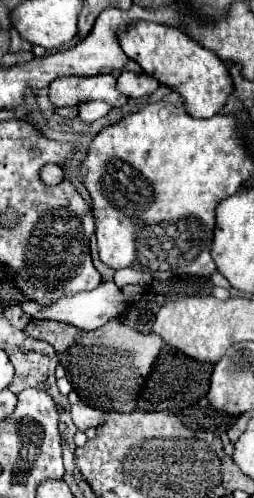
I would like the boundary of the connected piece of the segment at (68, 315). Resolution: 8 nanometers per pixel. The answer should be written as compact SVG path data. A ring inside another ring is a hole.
M102 282L98 288L90 290L90 292L80 292L76 296L64 296L60 298L56 304L52 306L40 306L34 302L18 302L18 306L30 316L30 318L46 318L46 320L58 320L58 322L66 322L72 324L76 328L82 330L96 330L102 324L106 324L112 318L118 318L124 308L126 308L126 298L122 294L122 290L114 284L114 282Z

